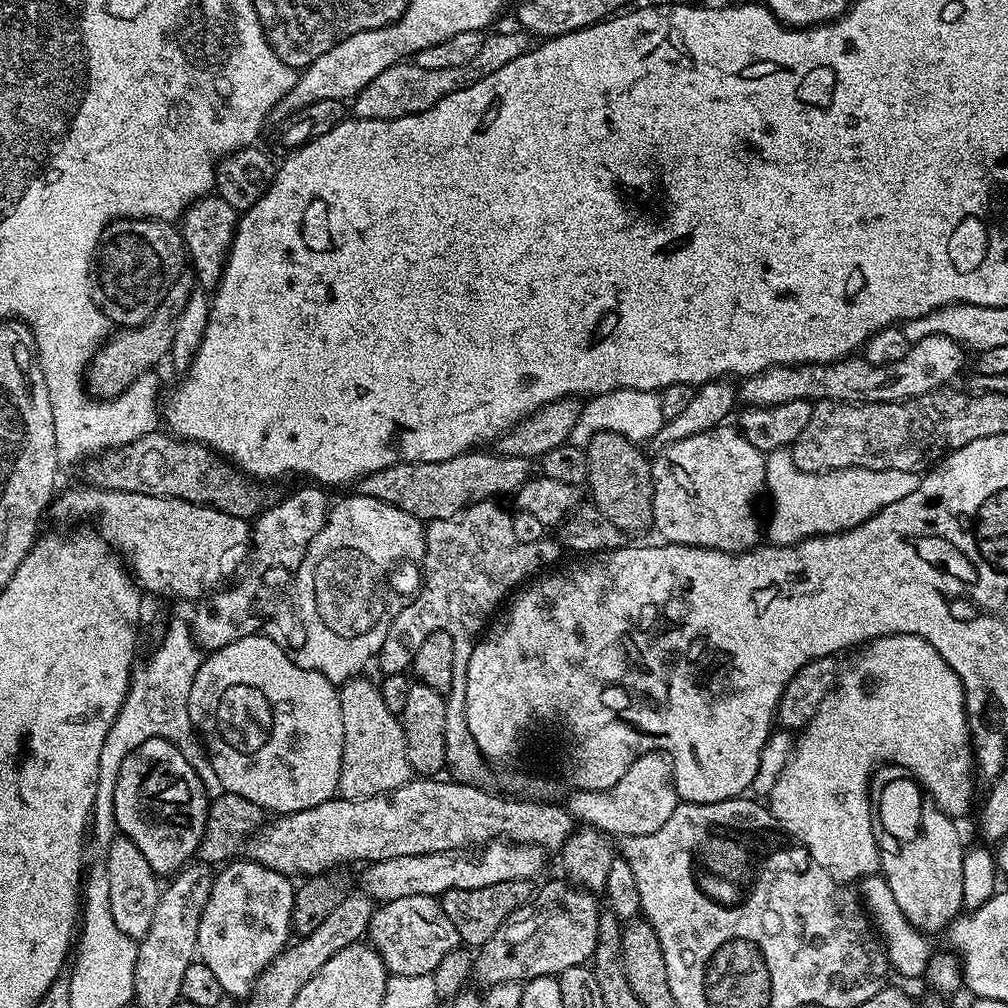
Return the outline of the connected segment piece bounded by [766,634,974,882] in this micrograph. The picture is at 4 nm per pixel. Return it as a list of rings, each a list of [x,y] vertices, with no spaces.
[[[894,634],[893,636],[879,636],[877,640],[869,640],[867,644],[859,649],[860,656],[856,656],[848,664],[848,669],[841,671],[838,676],[838,683],[825,700],[820,704],[818,714],[806,725],[795,737],[792,756],[788,759],[788,765],[782,770],[778,782],[774,782],[774,790],[766,797],[767,807],[772,813],[773,821],[781,824],[794,839],[800,844],[808,847],[812,855],[811,863],[817,868],[825,868],[834,879],[841,882],[859,882],[865,876],[874,876],[880,872],[880,851],[876,849],[876,828],[874,827],[874,804],[868,801],[868,779],[872,776],[872,767],[885,760],[888,764],[897,764],[905,768],[907,775],[915,780],[932,801],[947,815],[953,818],[960,818],[960,815],[972,804],[972,772],[974,776],[974,757],[972,754],[972,742],[968,739],[968,715],[964,712],[964,691],[962,682],[954,670],[920,636],[914,634]]]

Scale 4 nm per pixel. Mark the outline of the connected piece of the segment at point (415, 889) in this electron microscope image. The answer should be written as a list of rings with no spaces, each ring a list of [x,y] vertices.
[[[489,842],[479,849],[480,857],[475,860],[472,854],[460,852],[439,852],[438,854],[414,854],[406,858],[386,858],[367,865],[360,880],[364,883],[363,891],[373,901],[387,902],[394,898],[410,898],[411,896],[441,897],[449,890],[478,890],[482,886],[494,886],[494,882],[514,882],[515,880],[532,880],[544,868],[543,851],[532,846],[521,846],[511,842]]]

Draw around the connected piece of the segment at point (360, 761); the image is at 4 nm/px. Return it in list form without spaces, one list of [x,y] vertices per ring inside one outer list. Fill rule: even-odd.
[[[364,678],[348,680],[339,689],[344,745],[338,792],[344,798],[387,796],[414,776],[410,758],[406,754],[404,725],[397,713],[386,710],[379,683],[375,679],[360,679]]]

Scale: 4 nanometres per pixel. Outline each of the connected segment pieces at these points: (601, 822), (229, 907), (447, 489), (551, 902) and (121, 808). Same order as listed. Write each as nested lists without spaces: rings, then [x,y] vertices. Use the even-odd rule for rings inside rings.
[[[648,752],[645,756],[637,758],[634,766],[630,766],[630,770],[626,770],[626,774],[622,774],[622,778],[618,778],[618,782],[614,782],[614,786],[607,788],[604,792],[581,792],[576,790],[571,794],[573,796],[566,801],[566,807],[573,817],[577,821],[583,822],[587,827],[596,828],[612,838],[615,838],[615,836],[623,838],[654,834],[654,830],[662,827],[666,822],[666,818],[670,818],[670,814],[674,814],[678,803],[676,783],[672,781],[672,761],[662,752]]]
[[[237,858],[215,873],[210,898],[198,922],[196,951],[199,963],[210,966],[218,977],[225,997],[247,998],[264,967],[288,947],[295,897],[289,877],[247,858]]]
[[[469,450],[442,462],[418,462],[417,464],[398,463],[386,470],[378,470],[374,474],[357,480],[354,488],[359,495],[378,498],[378,502],[386,502],[390,506],[398,506],[398,510],[406,510],[406,514],[414,514],[421,522],[429,520],[445,520],[472,504],[493,498],[504,498],[507,494],[514,494],[530,479],[530,462],[526,458],[502,456],[495,450]]]
[[[552,880],[541,888],[539,885],[532,899],[514,910],[492,937],[479,945],[471,973],[475,982],[491,986],[515,980],[527,982],[539,976],[559,977],[562,970],[591,961],[596,952],[601,909],[596,908],[593,893],[560,880]]]
[[[150,738],[122,762],[114,786],[114,818],[119,835],[134,842],[156,875],[168,878],[196,856],[208,821],[209,796],[202,782],[168,740]]]

